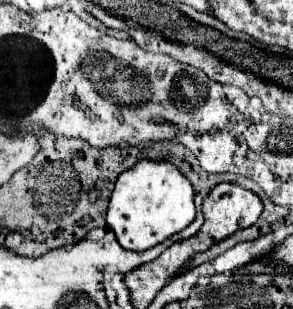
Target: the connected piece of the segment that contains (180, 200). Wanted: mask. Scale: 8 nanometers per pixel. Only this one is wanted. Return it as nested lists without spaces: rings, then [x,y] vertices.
[[[139,161],[135,167],[123,171],[117,181],[113,195],[107,207],[107,225],[115,233],[119,245],[129,251],[145,251],[155,247],[157,243],[169,239],[171,235],[183,231],[195,221],[195,205],[193,205],[193,185],[179,173],[179,169],[169,161]]]

